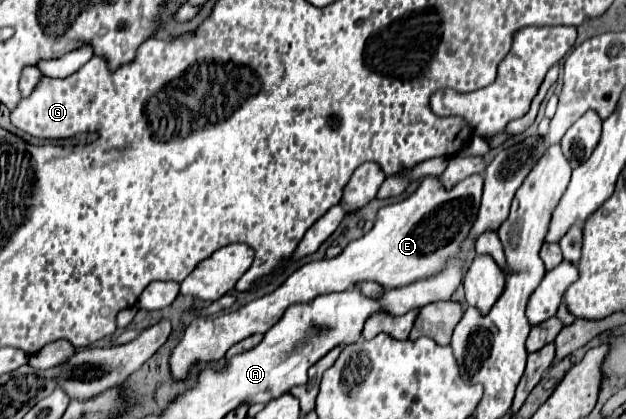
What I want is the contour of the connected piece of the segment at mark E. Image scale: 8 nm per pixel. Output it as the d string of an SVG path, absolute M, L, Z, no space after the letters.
M471 175L449 191L437 181L437 177L425 177L413 195L399 203L381 207L377 211L373 229L361 239L351 241L341 251L341 255L301 265L273 293L253 299L237 311L225 313L217 319L199 317L193 321L171 353L170 368L173 377L184 379L195 363L219 361L221 357L225 357L229 347L239 343L241 339L253 333L267 333L281 319L281 313L285 313L285 309L291 305L309 303L313 301L313 297L325 293L345 291L359 281L375 281L391 289L405 287L419 279L429 279L433 277L433 273L441 273L441 267L445 267L463 251L465 237L469 237L473 219L477 219L481 191L481 175Z

